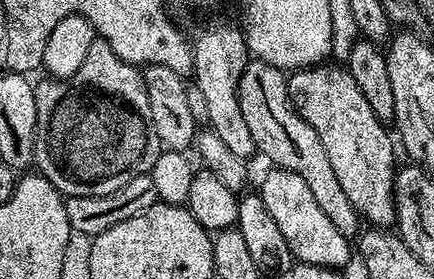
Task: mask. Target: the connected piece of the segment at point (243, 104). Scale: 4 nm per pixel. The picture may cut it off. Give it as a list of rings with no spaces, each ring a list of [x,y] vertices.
[[[257,59],[247,64],[242,78],[238,80],[240,111],[244,111],[255,150],[259,154],[263,153],[271,161],[271,166],[300,175],[300,179],[308,183],[316,203],[324,210],[324,216],[336,226],[336,231],[340,231],[340,235],[344,235],[344,239],[351,243],[357,242],[360,237],[358,212],[349,202],[348,195],[344,195],[340,182],[332,172],[332,163],[328,163],[328,154],[324,152],[324,143],[320,143],[320,135],[316,135],[316,131],[312,131],[312,127],[304,123],[304,119],[290,104],[286,90],[287,80],[287,74],[283,70]]]

